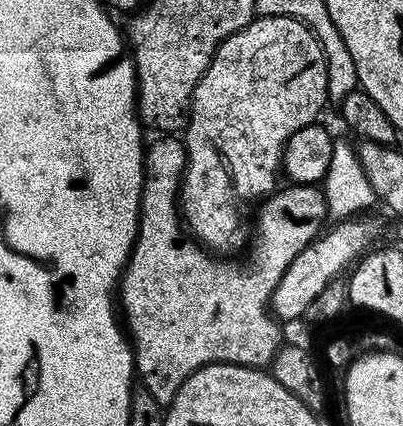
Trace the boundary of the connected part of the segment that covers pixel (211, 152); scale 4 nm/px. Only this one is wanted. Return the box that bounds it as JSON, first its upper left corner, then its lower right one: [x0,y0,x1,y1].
[178,18,329,254]

